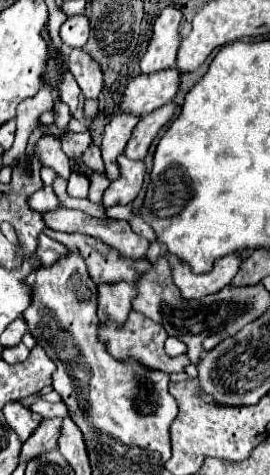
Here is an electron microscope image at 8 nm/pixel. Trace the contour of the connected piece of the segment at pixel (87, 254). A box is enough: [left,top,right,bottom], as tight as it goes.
[45,229,149,285]

